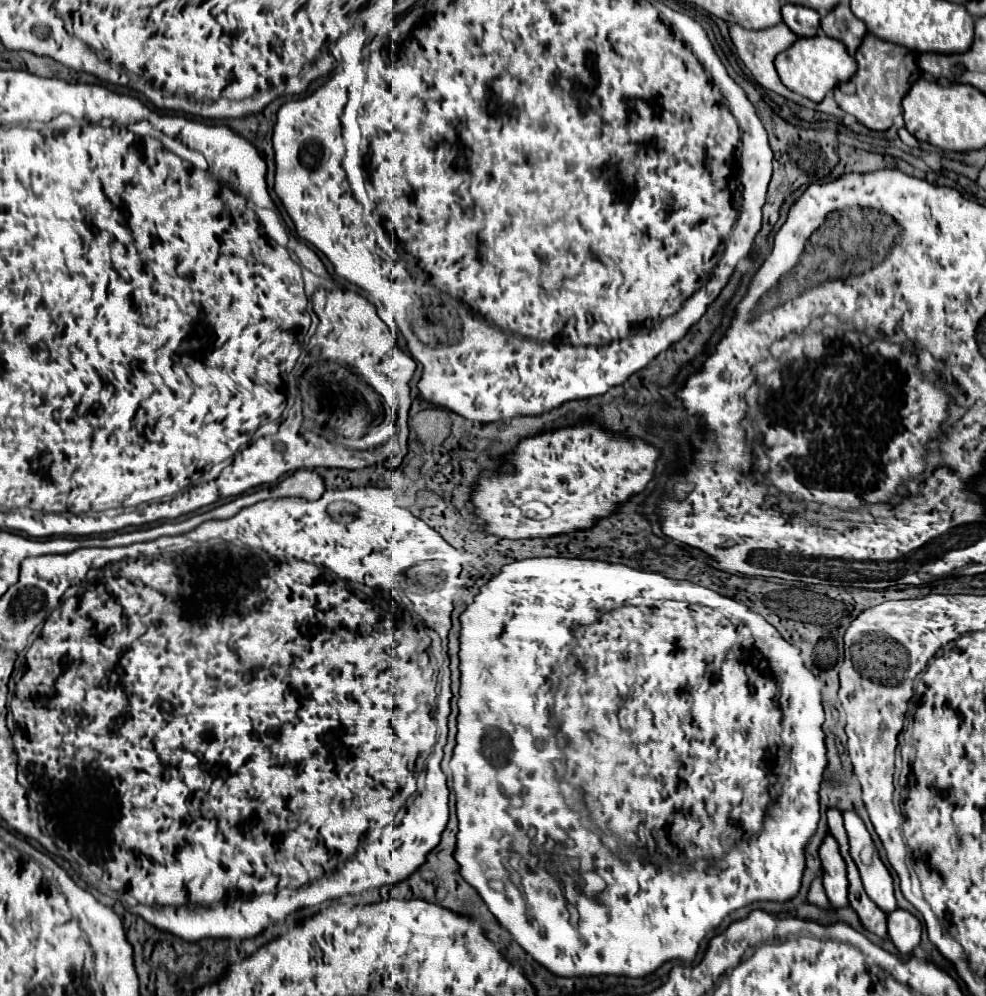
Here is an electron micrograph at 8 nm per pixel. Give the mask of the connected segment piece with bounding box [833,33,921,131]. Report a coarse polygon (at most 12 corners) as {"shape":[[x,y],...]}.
{"shape":[[871,33],[855,53],[853,93],[835,101],[887,131],[921,77],[917,55]]}

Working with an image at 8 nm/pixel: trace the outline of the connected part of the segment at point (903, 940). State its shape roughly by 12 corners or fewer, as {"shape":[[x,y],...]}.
{"shape":[[905,909],[887,913],[901,955],[919,945],[921,921]]}

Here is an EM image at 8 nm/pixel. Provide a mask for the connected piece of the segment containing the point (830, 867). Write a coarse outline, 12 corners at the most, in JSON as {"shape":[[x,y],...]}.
{"shape":[[837,841],[819,849],[831,905],[847,907],[847,867]]}

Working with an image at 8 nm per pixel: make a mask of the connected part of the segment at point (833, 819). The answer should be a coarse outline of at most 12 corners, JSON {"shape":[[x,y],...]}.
{"shape":[[829,809],[829,829],[835,839],[847,839],[843,815],[839,809]]}

